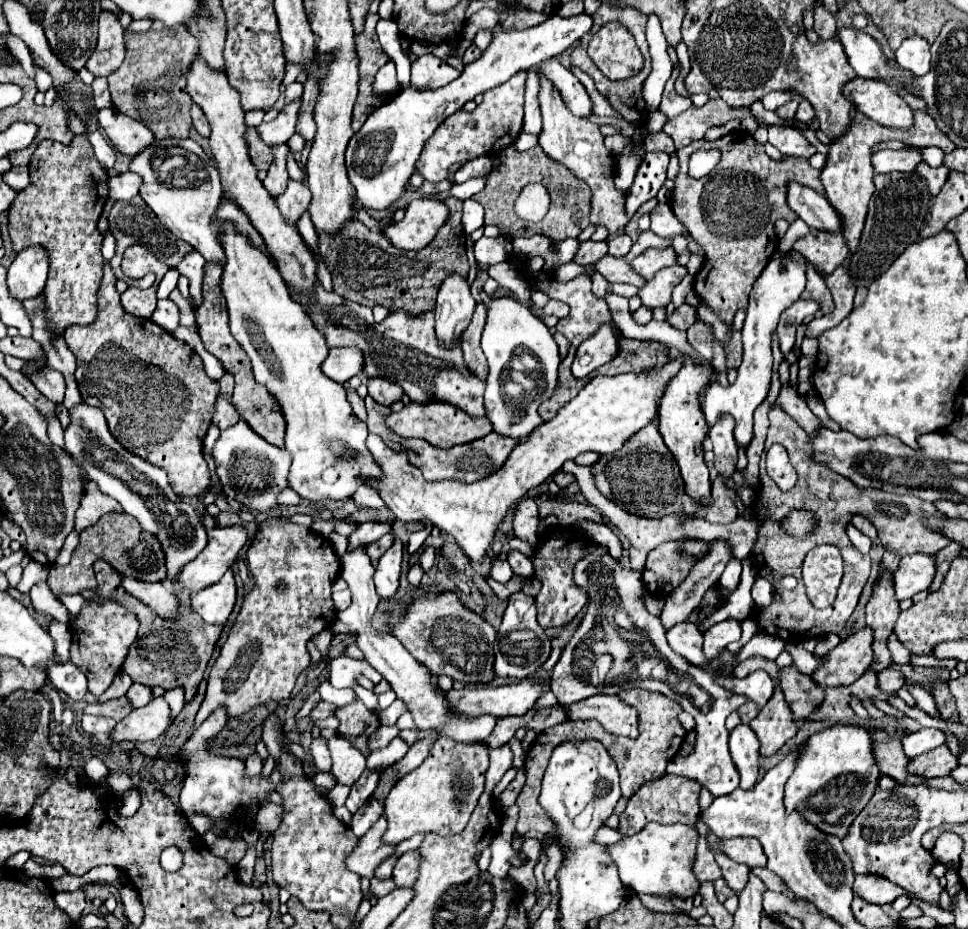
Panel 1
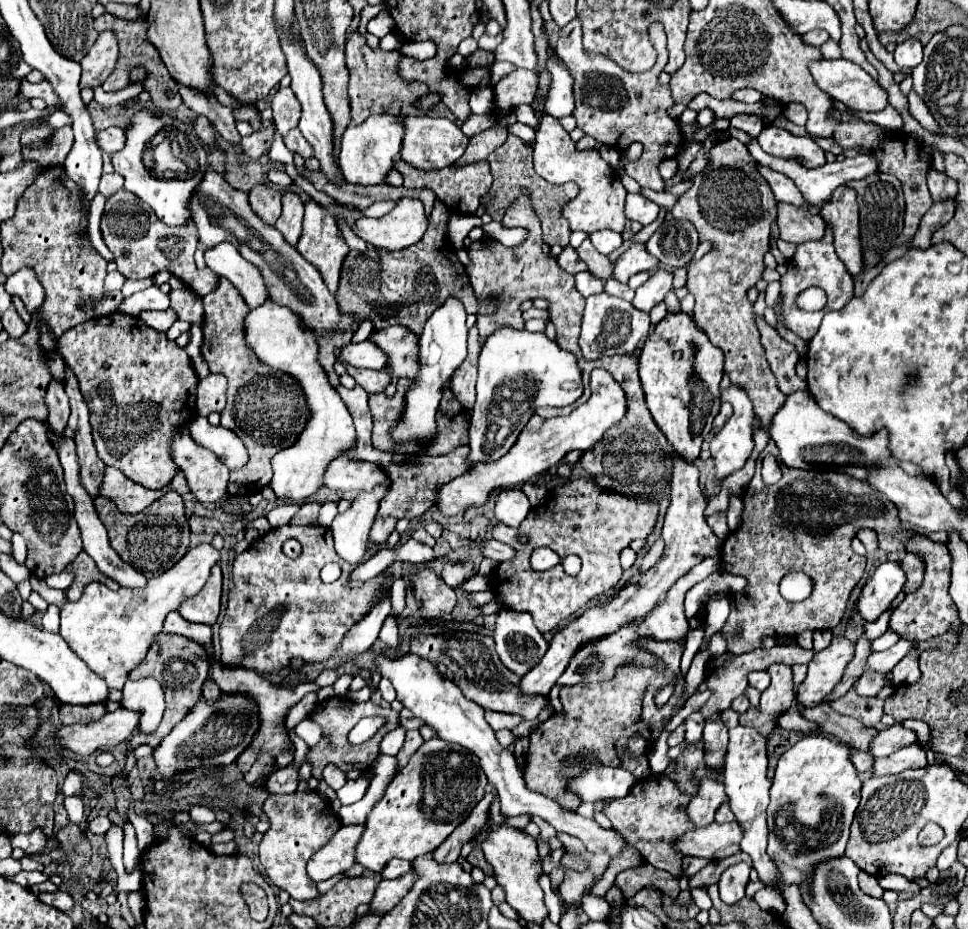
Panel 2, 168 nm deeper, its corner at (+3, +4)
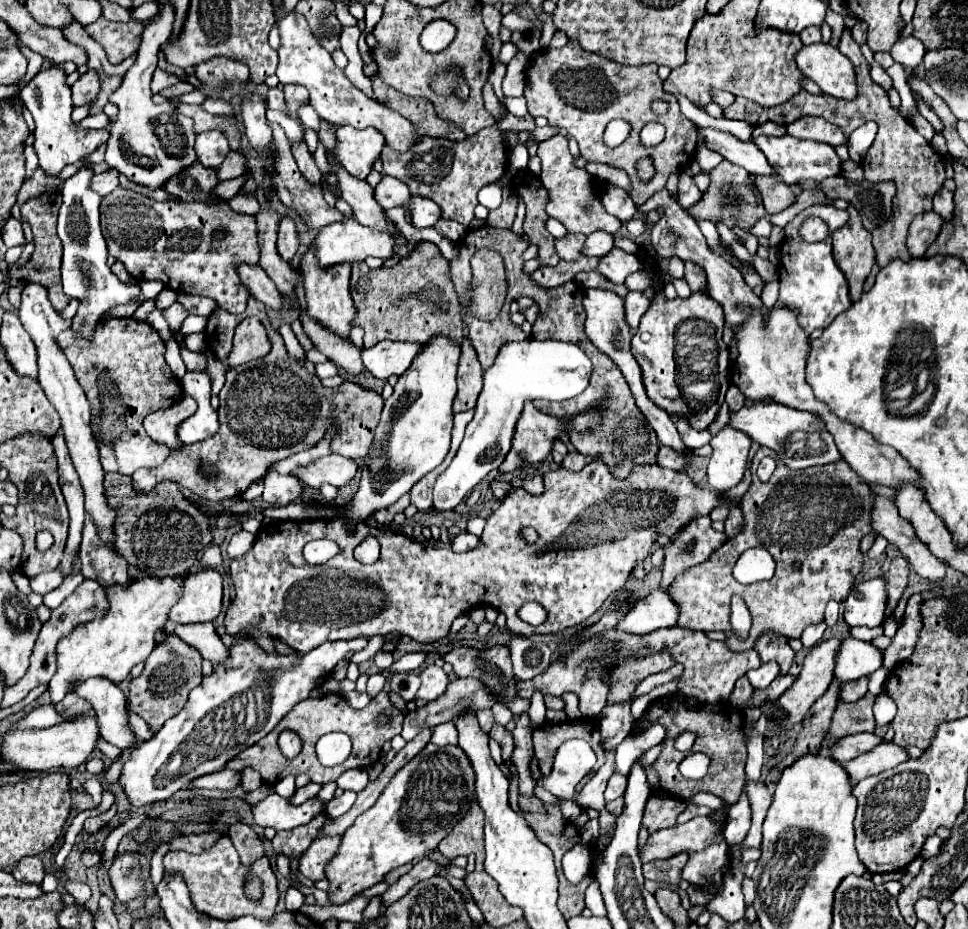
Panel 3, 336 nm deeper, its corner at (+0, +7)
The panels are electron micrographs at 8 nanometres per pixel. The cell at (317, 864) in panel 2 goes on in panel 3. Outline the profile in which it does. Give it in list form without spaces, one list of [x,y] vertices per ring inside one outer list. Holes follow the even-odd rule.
[[[322,836],[312,842],[312,846],[302,854],[298,866],[300,872],[310,878],[312,882],[324,880],[326,878],[326,864],[336,856],[340,848],[342,836]]]

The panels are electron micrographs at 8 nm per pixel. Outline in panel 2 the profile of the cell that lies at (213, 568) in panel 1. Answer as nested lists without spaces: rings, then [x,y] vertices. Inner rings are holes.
[[[199,545],[189,549],[185,557],[167,569],[163,575],[147,581],[145,589],[127,589],[121,587],[111,591],[101,583],[91,583],[85,587],[79,601],[71,603],[63,597],[63,591],[51,589],[43,579],[31,577],[31,587],[39,593],[47,603],[55,603],[61,607],[61,629],[59,635],[67,641],[67,645],[77,653],[79,659],[87,663],[91,671],[101,675],[111,689],[123,689],[129,673],[141,663],[155,643],[155,637],[163,631],[163,621],[167,613],[175,611],[185,599],[199,593],[209,577],[209,569],[219,561],[219,551],[213,545]]]

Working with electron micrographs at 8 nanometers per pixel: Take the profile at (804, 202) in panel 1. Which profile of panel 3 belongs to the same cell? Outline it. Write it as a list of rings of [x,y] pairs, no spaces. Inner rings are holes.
[[[702,128],[700,130],[706,138],[706,146],[718,154],[722,154],[726,160],[730,160],[736,166],[742,166],[750,174],[758,176],[774,176],[776,172],[764,158],[764,154],[756,148],[752,142],[742,142],[730,134],[716,132],[712,128]]]

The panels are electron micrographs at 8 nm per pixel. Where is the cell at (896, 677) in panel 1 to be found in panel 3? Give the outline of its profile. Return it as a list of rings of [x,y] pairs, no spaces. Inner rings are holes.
[[[858,678],[856,682],[846,682],[840,692],[842,702],[856,702],[858,698],[866,696],[868,692],[868,678]]]

